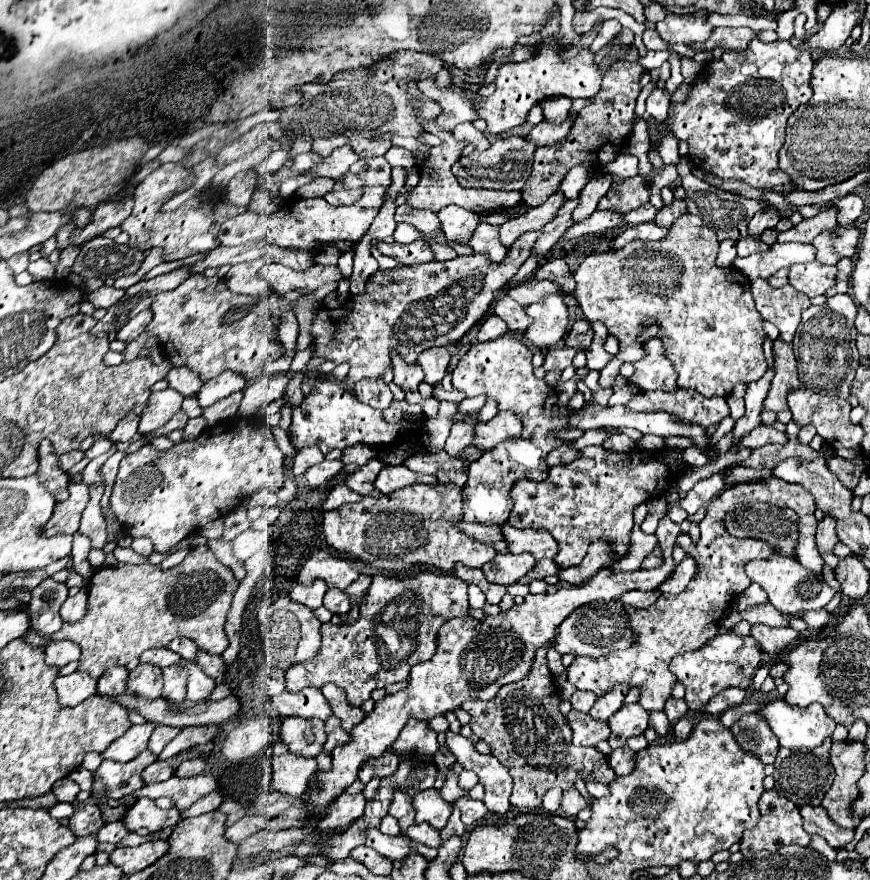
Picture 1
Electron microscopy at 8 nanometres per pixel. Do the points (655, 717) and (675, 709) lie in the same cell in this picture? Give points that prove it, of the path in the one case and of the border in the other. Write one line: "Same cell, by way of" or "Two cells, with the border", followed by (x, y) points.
Two cells, with the border (664, 711), (666, 713), (666, 716), (668, 717), (668, 720), (670, 721), (668, 737)

